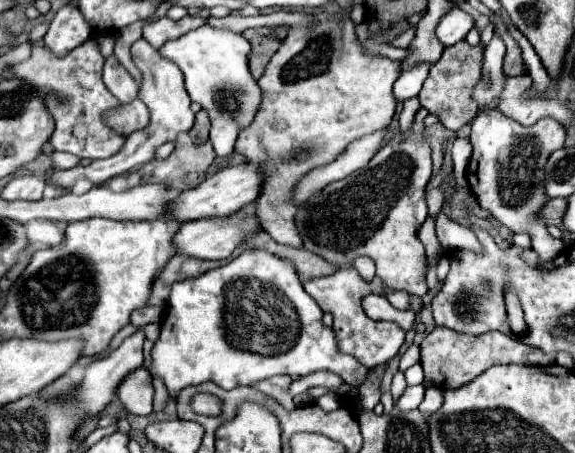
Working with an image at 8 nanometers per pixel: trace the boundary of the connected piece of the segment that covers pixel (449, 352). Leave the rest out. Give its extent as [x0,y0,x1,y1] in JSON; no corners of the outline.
[421,327,555,389]

